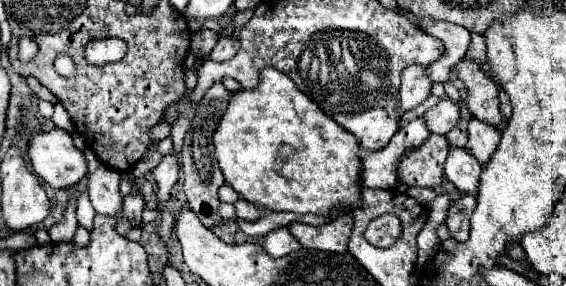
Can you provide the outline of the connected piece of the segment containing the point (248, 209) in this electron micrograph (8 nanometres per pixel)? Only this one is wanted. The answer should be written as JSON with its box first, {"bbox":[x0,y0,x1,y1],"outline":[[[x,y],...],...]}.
{"bbox":[234,199,262,221],"outline":[[[240,199],[238,203],[234,203],[234,207],[236,207],[236,215],[238,215],[240,219],[252,221],[252,219],[262,217],[262,213],[258,211],[258,207],[256,207],[256,205],[252,205],[252,203],[248,203],[248,201],[244,201],[244,199]]]}

